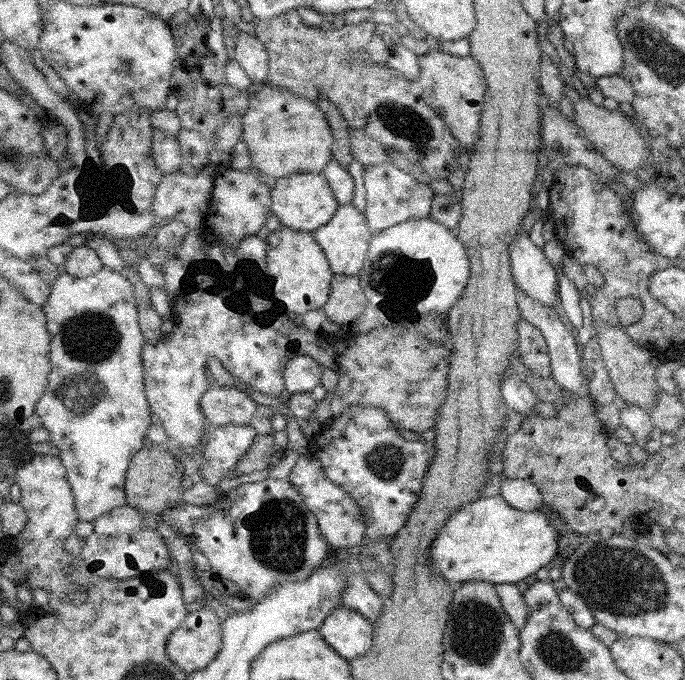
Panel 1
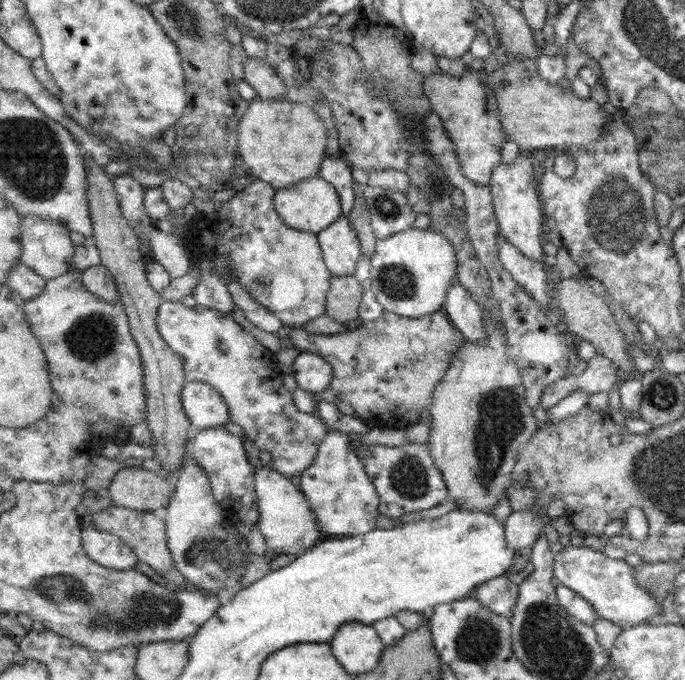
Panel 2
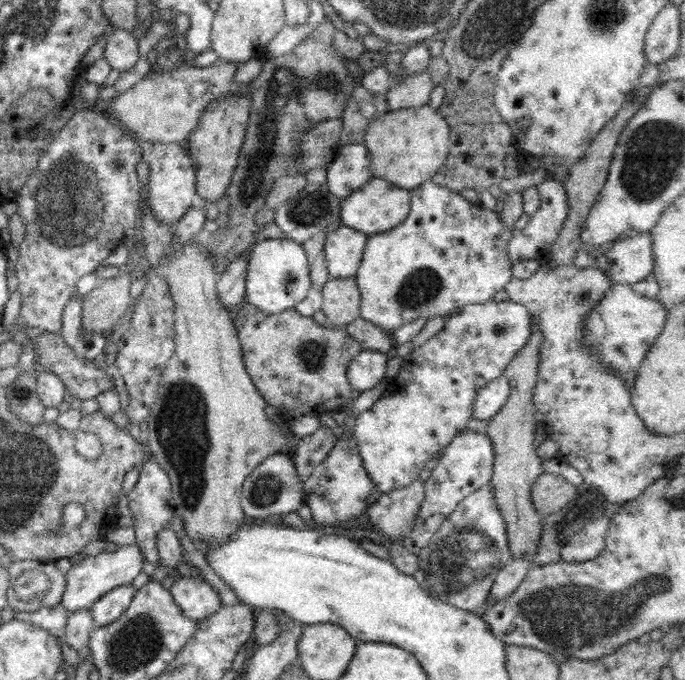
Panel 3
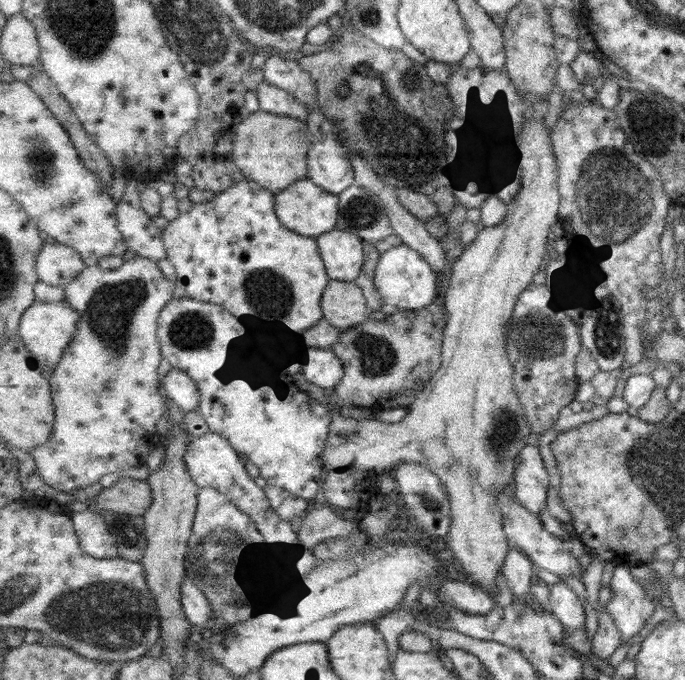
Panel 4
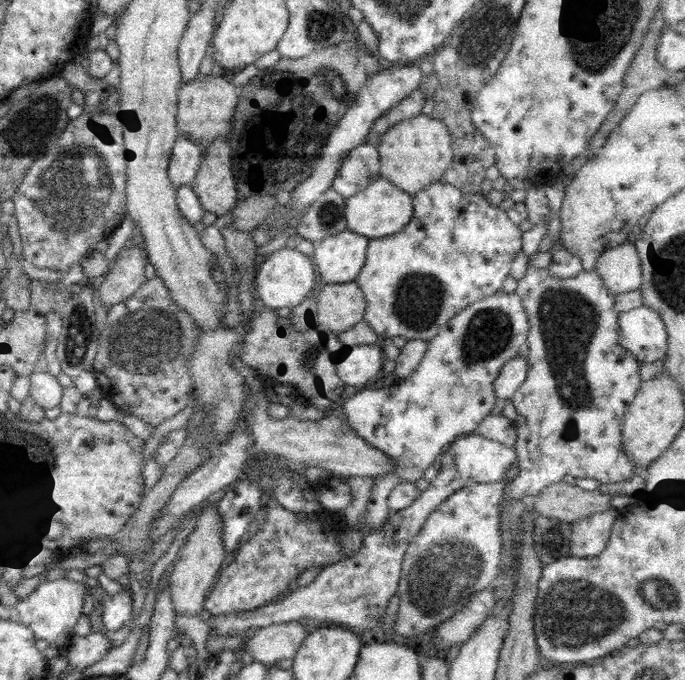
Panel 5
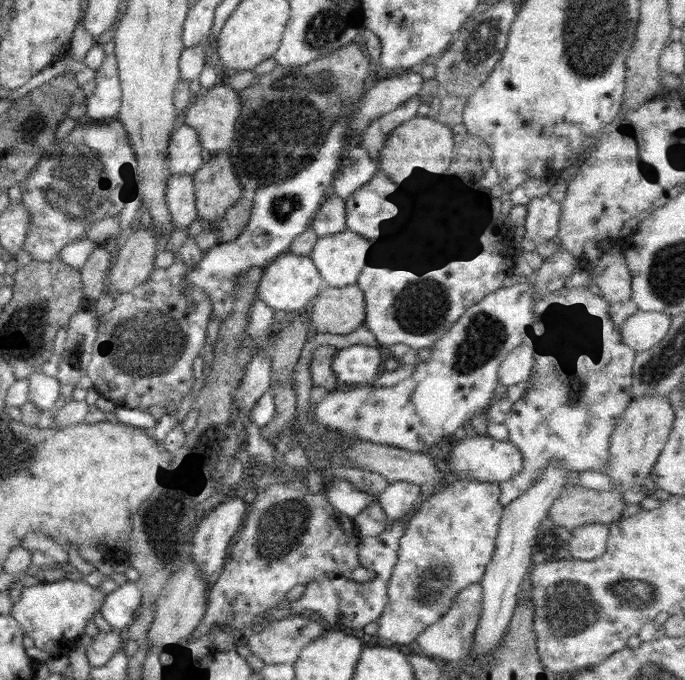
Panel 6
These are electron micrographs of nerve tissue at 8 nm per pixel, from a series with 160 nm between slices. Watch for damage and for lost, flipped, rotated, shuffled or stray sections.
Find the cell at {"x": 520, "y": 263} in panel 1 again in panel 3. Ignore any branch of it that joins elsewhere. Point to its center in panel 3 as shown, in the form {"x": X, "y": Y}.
{"x": 170, "y": 189}

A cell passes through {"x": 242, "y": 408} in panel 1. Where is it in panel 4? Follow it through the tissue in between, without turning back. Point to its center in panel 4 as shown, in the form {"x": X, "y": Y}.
{"x": 183, "y": 392}

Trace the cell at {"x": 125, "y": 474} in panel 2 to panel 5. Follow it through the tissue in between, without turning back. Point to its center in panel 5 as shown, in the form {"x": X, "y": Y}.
{"x": 561, "y": 501}

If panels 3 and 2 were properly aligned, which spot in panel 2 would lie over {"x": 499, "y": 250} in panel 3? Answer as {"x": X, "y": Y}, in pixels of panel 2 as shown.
{"x": 185, "y": 250}

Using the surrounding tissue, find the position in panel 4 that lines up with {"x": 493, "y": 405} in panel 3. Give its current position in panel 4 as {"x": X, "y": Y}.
{"x": 191, "y": 405}

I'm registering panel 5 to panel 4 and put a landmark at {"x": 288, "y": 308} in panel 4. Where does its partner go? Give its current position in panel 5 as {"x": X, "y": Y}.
{"x": 396, "y": 308}

